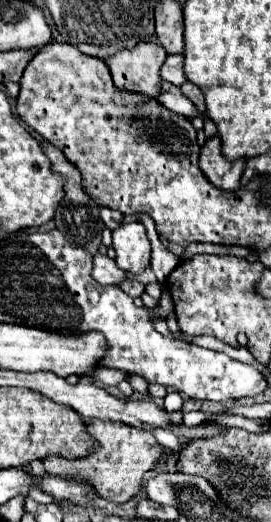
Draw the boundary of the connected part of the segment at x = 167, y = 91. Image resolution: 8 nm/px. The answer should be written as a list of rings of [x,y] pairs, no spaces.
[[[160,82],[160,94],[156,98],[164,108],[168,108],[170,112],[176,112],[176,114],[182,114],[182,116],[192,116],[196,114],[196,106],[180,92],[178,86],[170,84],[170,82]]]

